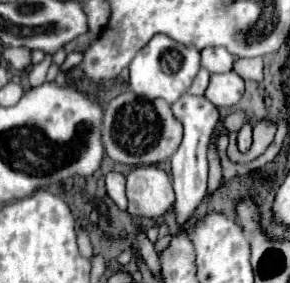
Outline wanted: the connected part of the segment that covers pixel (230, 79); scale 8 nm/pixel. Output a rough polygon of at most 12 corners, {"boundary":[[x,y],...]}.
{"boundary":[[233,70],[211,74],[205,98],[229,108],[241,100],[243,78]]}

